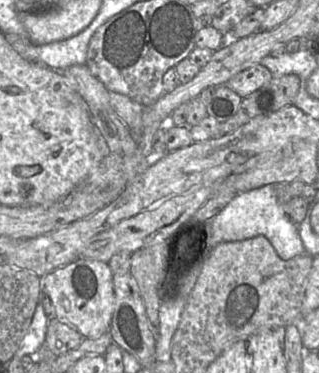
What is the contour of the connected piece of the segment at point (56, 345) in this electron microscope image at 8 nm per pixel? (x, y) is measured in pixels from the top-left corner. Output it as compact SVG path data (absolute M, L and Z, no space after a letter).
M58 318L49 320L45 347L55 356L61 356L76 349L82 342L82 335L66 321Z

